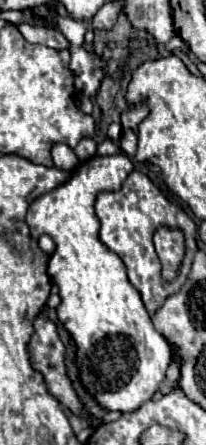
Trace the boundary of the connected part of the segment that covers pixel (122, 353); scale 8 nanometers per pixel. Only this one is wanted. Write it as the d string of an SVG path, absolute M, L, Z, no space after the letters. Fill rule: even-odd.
M96 155L82 161L70 175L70 181L58 185L58 189L34 199L28 207L26 223L30 229L30 237L40 237L42 233L50 235L56 243L54 253L48 259L48 277L60 289L60 305L58 319L64 323L66 331L76 341L78 353L76 363L80 367L80 379L92 397L98 399L102 407L108 411L136 411L144 401L152 399L158 391L160 383L166 379L166 369L170 365L170 347L168 341L154 329L150 315L140 299L140 293L128 281L126 267L122 259L112 253L98 237L100 221L94 213L94 201L102 191L118 191L126 177L132 173L134 165L126 155Z

